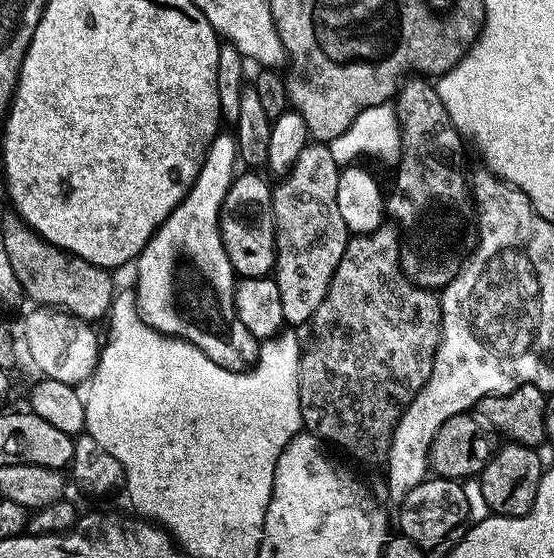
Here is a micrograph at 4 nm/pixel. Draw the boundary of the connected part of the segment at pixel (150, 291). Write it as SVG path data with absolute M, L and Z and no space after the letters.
M226 132L216 134L214 140L211 142L210 148L207 150L207 157L203 160L203 167L197 176L197 180L193 184L193 188L184 196L181 200L181 204L177 204L177 208L173 208L173 212L159 226L159 231L148 240L147 247L139 253L137 265L134 267L136 270L133 293L135 296L135 304L139 307L140 316L142 316L153 329L159 330L163 334L169 334L173 338L184 338L186 342L192 342L201 352L205 352L205 356L209 356L209 360L213 360L221 368L243 372L254 366L255 359L259 356L259 346L261 342L260 339L252 336L249 332L249 328L245 328L245 324L241 324L241 320L235 311L235 283L237 281L237 275L235 269L231 267L231 261L225 252L223 241L221 240L221 232L219 231L221 204L225 200L225 196L231 187L231 182L237 173L235 164L237 165L236 139L232 137L230 133L229 135L227 135Z

